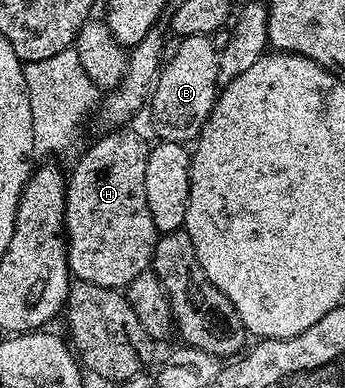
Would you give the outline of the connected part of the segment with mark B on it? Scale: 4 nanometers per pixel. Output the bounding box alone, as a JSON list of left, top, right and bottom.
[151,34,221,144]

